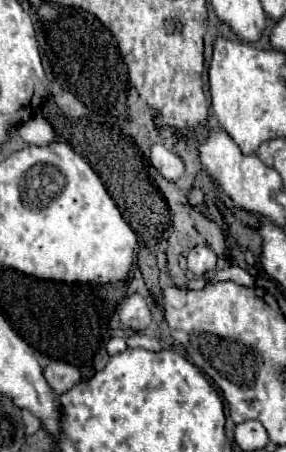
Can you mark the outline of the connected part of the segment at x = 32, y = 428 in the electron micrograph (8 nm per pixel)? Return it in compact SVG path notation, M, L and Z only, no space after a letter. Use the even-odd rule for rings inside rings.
M23 410L23 422L25 422L25 432L27 434L35 434L41 428L41 420L35 418L35 414Z

